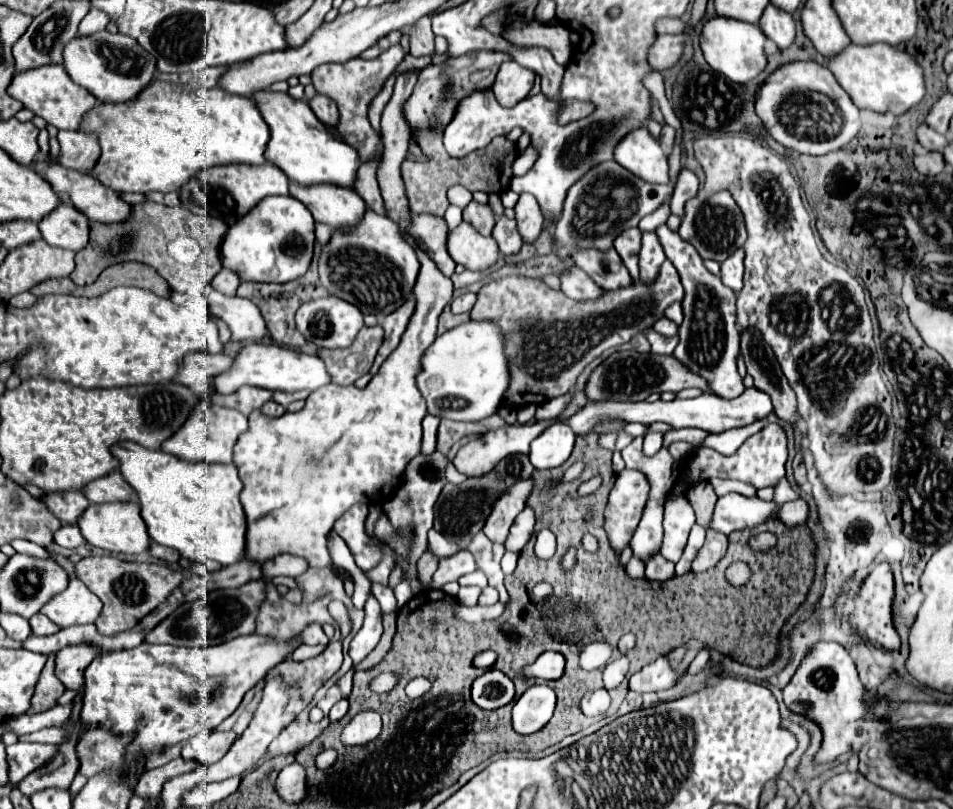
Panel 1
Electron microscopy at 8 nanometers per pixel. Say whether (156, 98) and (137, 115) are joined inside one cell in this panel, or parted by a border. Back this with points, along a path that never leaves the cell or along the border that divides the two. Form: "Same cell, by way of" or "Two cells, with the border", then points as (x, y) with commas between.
Same cell, by way of (144, 105)

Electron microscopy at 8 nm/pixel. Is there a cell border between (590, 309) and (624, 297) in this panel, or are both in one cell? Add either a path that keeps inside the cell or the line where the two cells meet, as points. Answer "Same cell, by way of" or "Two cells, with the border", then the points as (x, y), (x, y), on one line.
Same cell, by way of (607, 308)

